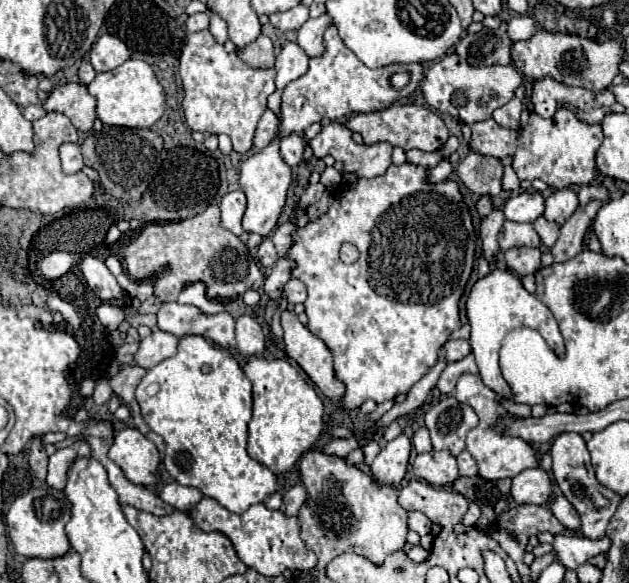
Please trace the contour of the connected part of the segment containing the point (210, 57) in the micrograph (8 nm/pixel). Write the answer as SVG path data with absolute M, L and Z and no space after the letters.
M205 31L187 33L185 45L179 55L179 77L183 85L183 111L185 123L191 131L229 135L235 153L247 153L253 147L253 137L261 113L267 109L267 97L275 91L275 67L251 67L237 57L237 53L227 53L221 43L213 39L213 35Z

